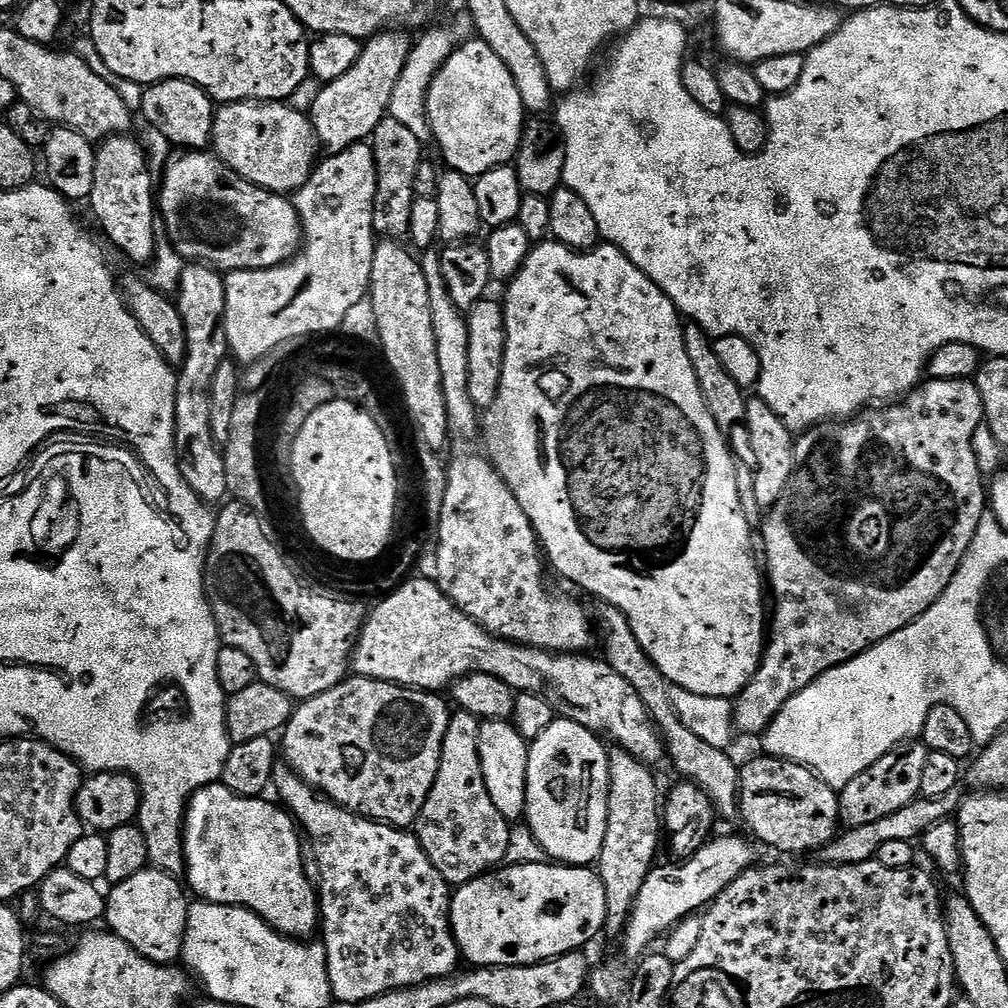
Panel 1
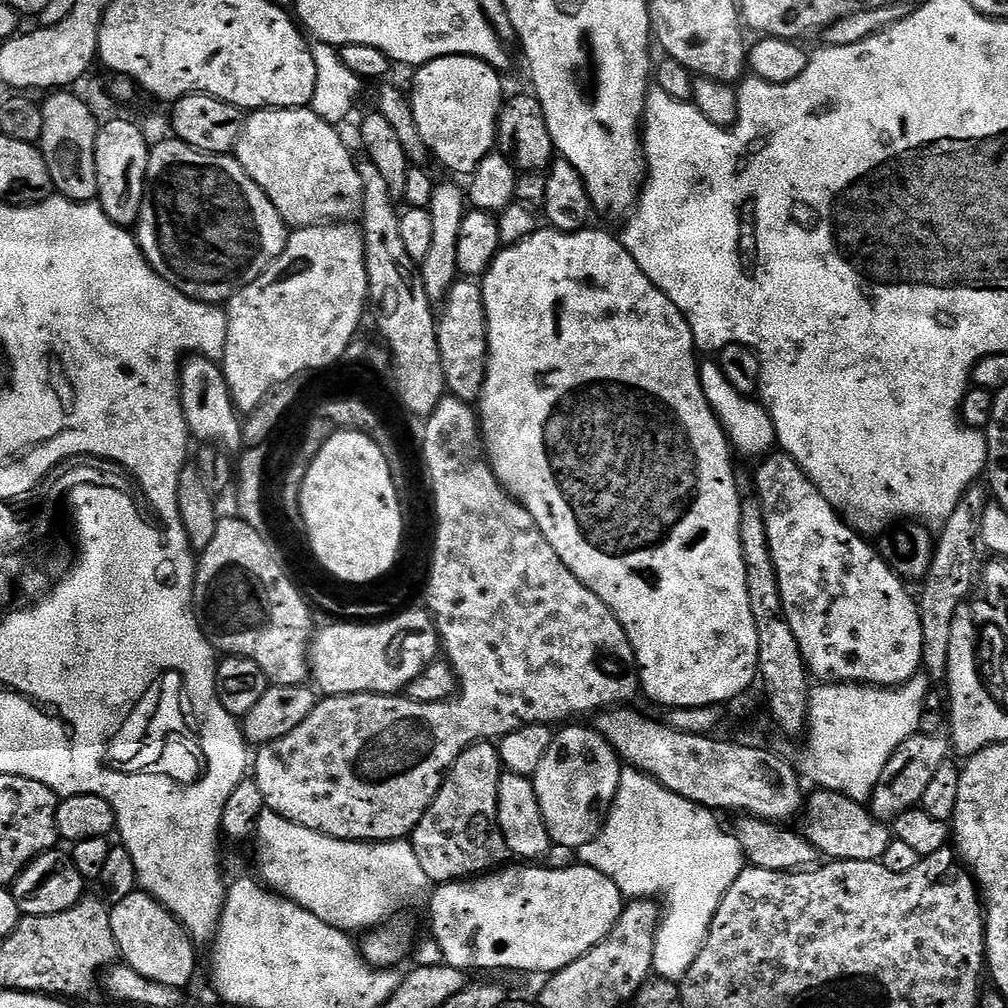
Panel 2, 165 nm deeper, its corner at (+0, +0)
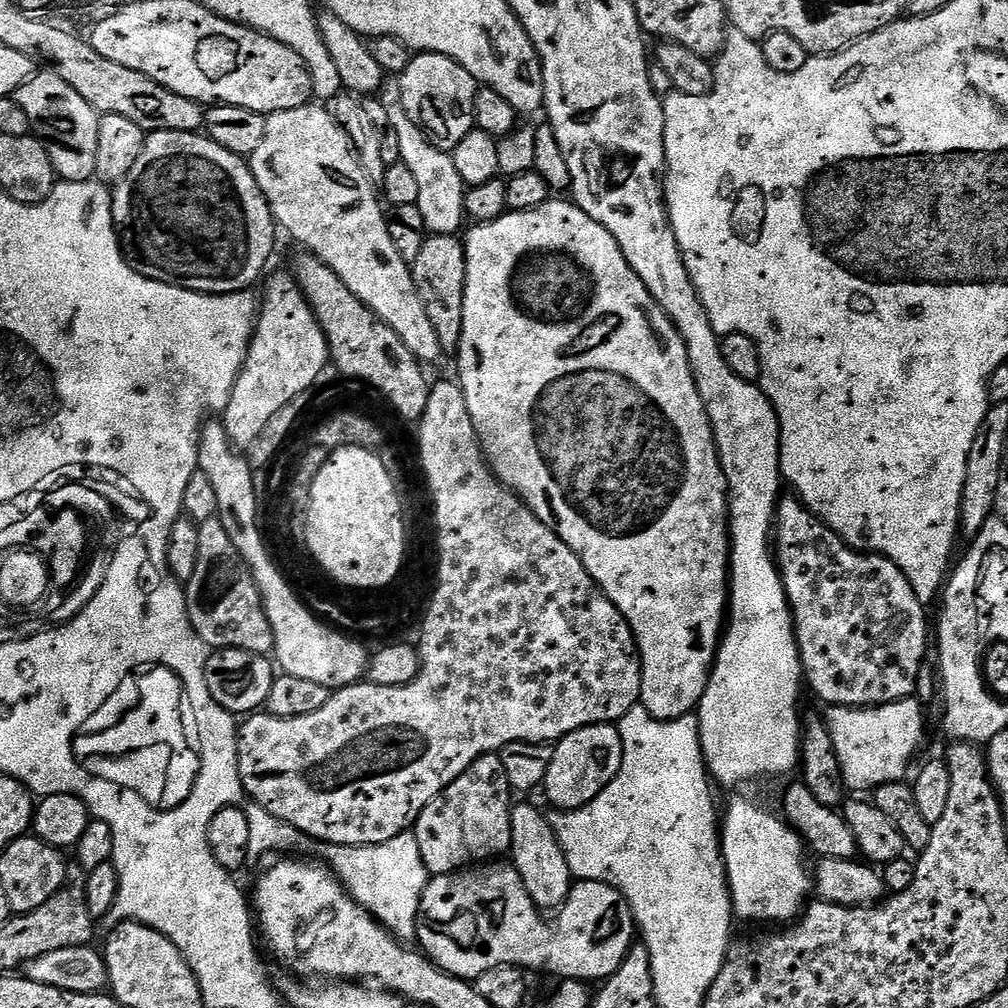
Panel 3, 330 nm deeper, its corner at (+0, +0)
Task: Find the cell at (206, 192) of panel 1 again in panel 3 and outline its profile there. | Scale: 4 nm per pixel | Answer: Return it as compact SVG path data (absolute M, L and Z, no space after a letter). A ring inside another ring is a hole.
M149 132L145 135L144 145L142 146L142 154L138 154L138 162L134 162L134 166L130 170L130 174L126 174L126 178L120 181L118 187L112 192L112 217L116 223L116 235L120 238L120 247L128 261L132 265L132 269L139 274L145 276L147 280L157 280L160 284L169 284L175 288L184 288L188 292L201 292L203 296L229 296L235 292L247 292L253 286L252 283L259 278L264 272L264 267L268 264L268 259L272 256L272 251L276 248L276 232L278 233L278 225L272 219L272 211L266 202L266 198L262 194L262 190L258 186L258 182L254 178L251 167L241 157L230 154L230 150L226 150L222 146L218 146L207 135L197 134L194 132Z

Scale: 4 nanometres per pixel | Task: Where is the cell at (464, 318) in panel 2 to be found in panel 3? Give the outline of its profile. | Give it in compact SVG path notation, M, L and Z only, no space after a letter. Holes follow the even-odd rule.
M429 235L422 246L422 254L410 266L416 293L422 298L426 318L438 334L438 342L445 353L455 353L462 338L462 302L466 290L466 258L464 245L456 236Z

